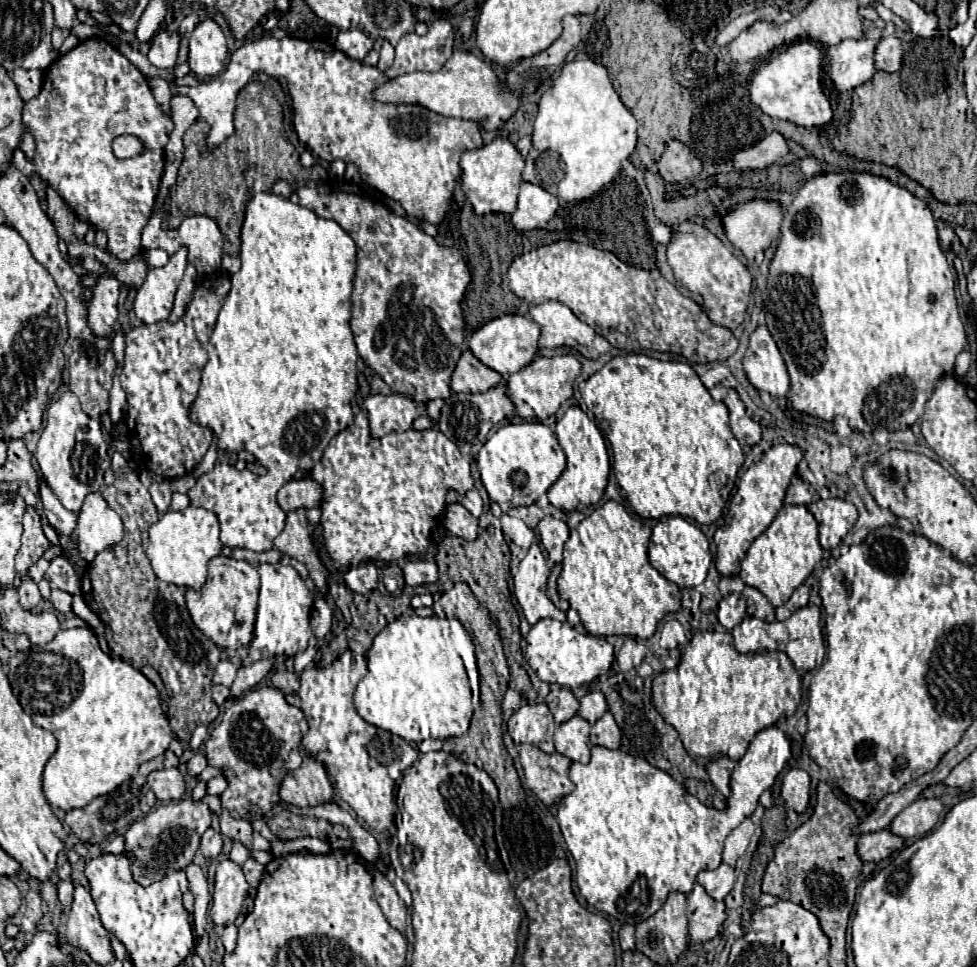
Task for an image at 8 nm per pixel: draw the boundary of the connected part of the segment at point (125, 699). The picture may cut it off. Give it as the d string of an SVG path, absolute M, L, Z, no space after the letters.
M83 627L83 629L65 629L65 631L59 631L57 637L43 645L43 647L31 647L27 651L19 651L15 657L11 657L9 661L9 681L11 681L11 687L17 687L17 695L19 695L19 703L23 707L23 711L27 711L31 715L31 719L35 721L35 725L39 727L49 727L51 733L57 737L59 745L57 745L57 751L55 755L47 761L45 765L45 771L43 771L43 793L49 801L51 807L59 807L63 811L71 811L71 809L77 809L77 807L85 807L87 803L91 803L95 797L99 795L107 795L111 793L113 789L117 789L121 783L129 781L135 777L137 769L141 763L149 761L149 759L155 759L159 755L163 755L169 747L169 743L173 741L173 731L169 727L169 721L167 717L163 715L163 709L161 709L161 699L159 699L159 693L155 689L155 685L141 673L137 671L135 667L131 667L131 663L119 659L119 657L111 657L107 653L101 651L99 643L97 643L97 637L93 635L91 629Z

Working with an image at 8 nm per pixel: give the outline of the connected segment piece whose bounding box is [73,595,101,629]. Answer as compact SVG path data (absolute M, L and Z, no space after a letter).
M73 595L73 613L75 613L77 617L81 617L89 627L93 627L93 629L99 629L99 627L101 627L99 617L87 607L87 603L83 601L81 595Z

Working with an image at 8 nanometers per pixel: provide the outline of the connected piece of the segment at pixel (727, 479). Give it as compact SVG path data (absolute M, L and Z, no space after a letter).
M619 355L619 357L613 357L601 371L597 371L593 377L589 377L587 381L583 381L579 385L579 391L581 391L581 397L587 405L587 409L595 415L597 423L603 427L603 421L605 425L609 427L606 438L611 443L611 449L613 449L613 471L615 471L615 477L619 481L619 487L627 493L627 499L633 507L633 511L641 517L641 519L661 519L661 517L667 517L667 515L681 515L681 517L689 517L689 519L695 519L697 523L715 523L721 513L723 513L723 507L725 503L729 501L729 495L735 487L735 479L737 479L737 471L739 467L743 465L743 451L741 451L741 445L739 441L735 439L735 435L731 433L731 425L729 425L729 411L723 403L717 403L713 401L713 397L709 395L709 391L703 387L703 383L699 381L697 373L693 371L693 367L689 363L679 363L679 361L657 361L653 357L647 357L647 355Z

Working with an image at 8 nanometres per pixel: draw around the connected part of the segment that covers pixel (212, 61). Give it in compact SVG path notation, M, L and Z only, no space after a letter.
M211 19L201 21L189 37L189 67L199 79L215 77L225 69L229 51L219 25Z

